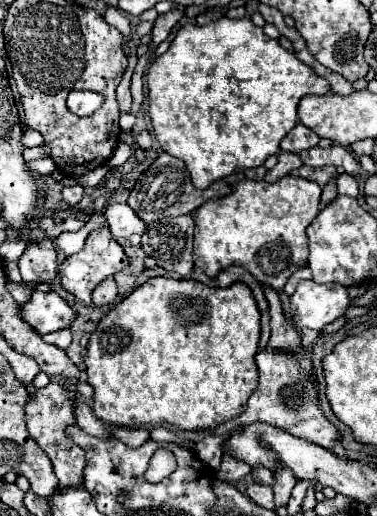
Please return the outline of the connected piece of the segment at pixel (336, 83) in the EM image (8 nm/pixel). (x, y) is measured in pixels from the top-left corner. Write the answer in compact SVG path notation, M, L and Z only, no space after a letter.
M304 49L304 51L296 53L296 57L298 57L298 59L302 59L302 63L304 63L304 65L308 65L316 75L320 75L320 77L324 77L324 79L328 79L328 83L330 83L330 91L332 91L332 93L336 93L336 95L350 95L350 93L354 91L350 81L346 81L342 75L338 75L338 73L334 73L334 71L326 69L324 65L320 65L320 63L310 55L310 51L308 51L308 49Z

